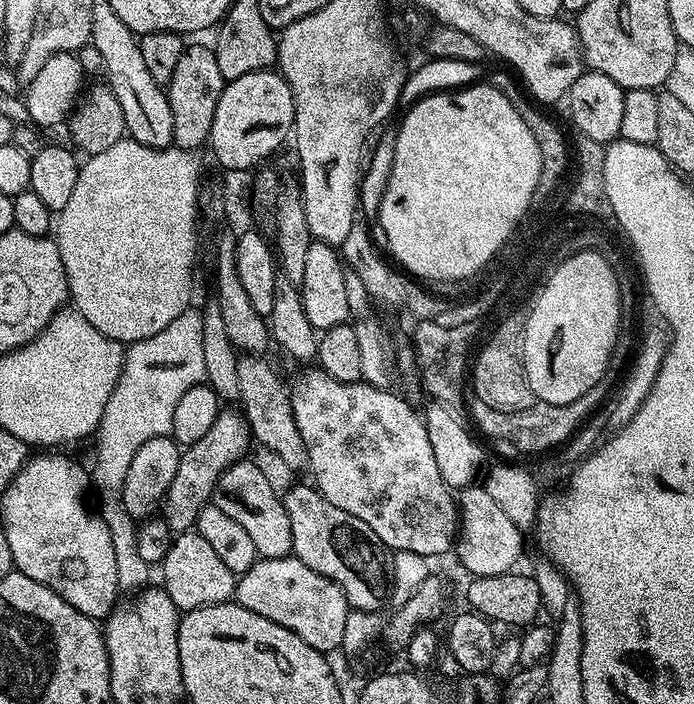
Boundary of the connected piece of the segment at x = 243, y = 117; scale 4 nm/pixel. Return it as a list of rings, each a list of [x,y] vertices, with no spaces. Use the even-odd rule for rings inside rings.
[[[265,70],[263,72],[251,72],[250,74],[242,74],[238,78],[227,81],[224,89],[222,90],[222,98],[218,98],[218,110],[214,110],[214,126],[212,127],[212,135],[210,137],[210,149],[216,155],[216,160],[221,164],[221,169],[230,171],[249,171],[257,166],[263,165],[263,160],[267,158],[271,152],[276,152],[284,144],[284,139],[289,139],[290,133],[293,131],[296,122],[296,111],[294,110],[294,94],[290,90],[290,86],[284,81],[283,76],[276,70]]]

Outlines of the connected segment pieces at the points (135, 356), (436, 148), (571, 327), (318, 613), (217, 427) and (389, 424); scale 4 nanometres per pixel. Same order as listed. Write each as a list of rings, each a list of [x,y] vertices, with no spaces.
[[[189,308],[170,322],[165,330],[127,347],[122,374],[94,433],[96,452],[94,468],[90,470],[90,488],[93,495],[96,494],[94,502],[97,512],[110,530],[118,584],[121,591],[128,591],[128,594],[149,585],[152,568],[139,555],[136,534],[138,526],[126,510],[126,473],[142,443],[148,442],[150,438],[171,435],[179,398],[192,386],[206,382],[202,347],[203,320],[199,309]]]
[[[488,82],[427,95],[406,112],[396,132],[392,169],[380,200],[384,240],[404,272],[415,268],[424,276],[464,276],[488,260],[496,244],[504,240],[504,232],[512,228],[512,220],[524,212],[528,192],[536,184],[536,168],[540,168],[536,139],[510,98]]]
[[[591,250],[566,257],[547,273],[544,289],[536,296],[532,309],[523,317],[522,359],[526,382],[533,397],[542,404],[565,404],[582,398],[598,382],[610,362],[620,324],[619,288],[614,270],[601,252]]]
[[[291,554],[269,560],[257,559],[250,570],[239,573],[234,600],[246,606],[246,610],[254,610],[254,614],[278,622],[278,626],[286,626],[286,630],[298,634],[302,642],[325,654],[340,648],[350,611],[339,586],[318,574],[318,570],[310,570],[306,562]]]
[[[220,411],[214,426],[210,426],[210,430],[198,438],[198,442],[187,445],[181,451],[178,470],[170,481],[170,490],[166,490],[162,505],[162,519],[174,534],[195,529],[198,514],[202,514],[202,510],[210,503],[218,478],[226,469],[234,466],[234,462],[245,459],[249,455],[248,447],[253,447],[254,441],[244,413],[235,411]]]
[[[313,370],[296,388],[292,390],[292,413],[298,425],[299,433],[306,444],[309,471],[312,472],[314,486],[319,489],[323,497],[334,506],[341,507],[348,514],[361,518],[366,526],[378,535],[379,540],[391,551],[417,553],[425,558],[433,558],[453,547],[458,534],[459,509],[458,502],[448,484],[442,482],[438,471],[438,462],[435,461],[434,450],[430,444],[429,435],[419,411],[417,412],[400,396],[392,393],[392,390],[379,388],[367,381],[359,380],[354,383],[338,382],[330,378],[326,373]]]

